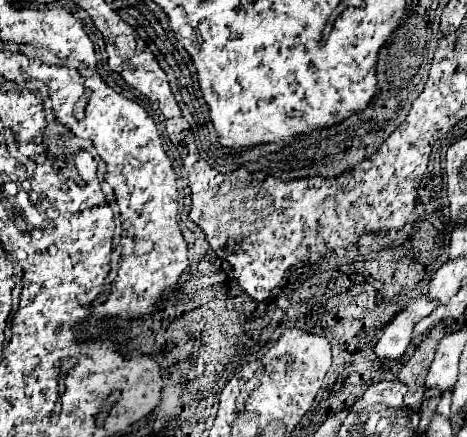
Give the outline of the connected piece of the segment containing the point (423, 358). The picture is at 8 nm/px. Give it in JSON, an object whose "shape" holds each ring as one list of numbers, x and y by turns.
{"shape":[[438,323,434,329,430,329,430,333,416,347,410,361,400,369,398,379,404,385,408,385,408,393,404,395,404,405,412,411,418,411,420,403,424,401,424,379,426,379,428,367,432,363,432,355,436,351,436,345,444,335,446,335,446,329,442,323]]}

